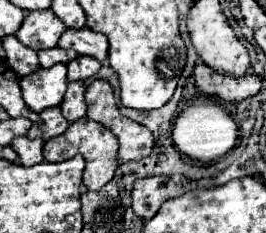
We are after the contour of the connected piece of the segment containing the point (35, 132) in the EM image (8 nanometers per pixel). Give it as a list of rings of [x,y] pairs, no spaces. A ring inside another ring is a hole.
[[[57,106],[57,108],[47,108],[47,110],[43,110],[39,116],[41,116],[43,122],[31,126],[31,130],[29,130],[29,134],[27,134],[31,140],[33,140],[33,138],[43,138],[43,140],[47,142],[47,140],[51,140],[51,138],[61,136],[61,134],[67,130],[67,126],[69,126],[69,122],[63,118],[59,106]]]

